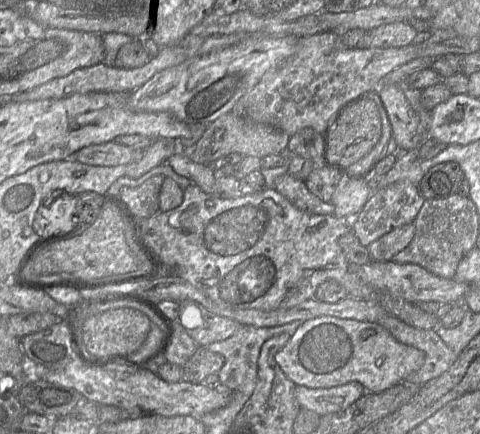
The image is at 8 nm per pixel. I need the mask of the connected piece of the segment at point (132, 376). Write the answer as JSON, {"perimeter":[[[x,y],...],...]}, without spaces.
{"perimeter":[[[25,354],[22,369],[30,381],[47,381],[73,388],[86,399],[98,405],[111,405],[120,408],[129,416],[157,414],[165,417],[193,416],[200,418],[225,407],[232,393],[225,387],[209,388],[202,384],[186,381],[166,382],[146,368],[136,368],[123,362],[105,367],[89,367],[79,361],[71,362],[61,370],[49,370],[34,363]]]}

